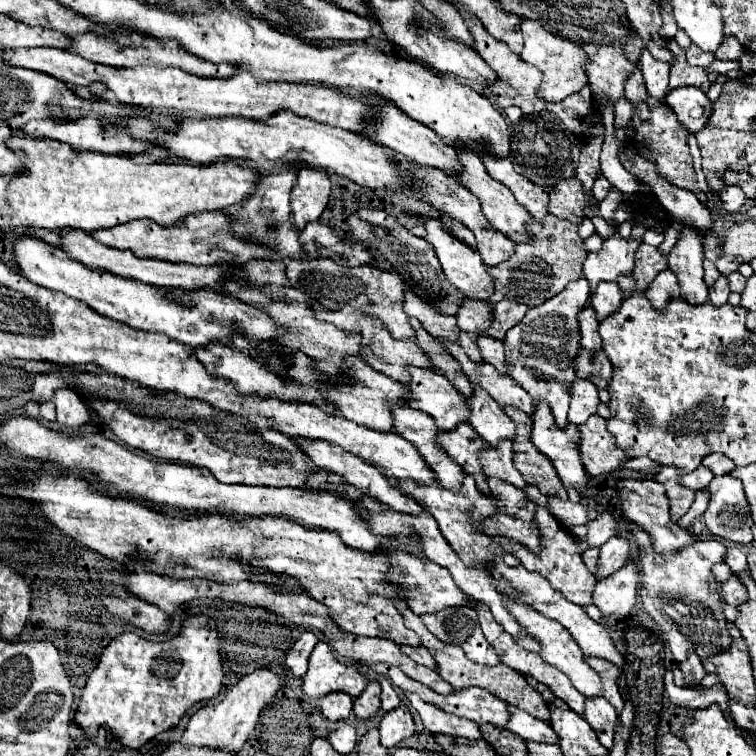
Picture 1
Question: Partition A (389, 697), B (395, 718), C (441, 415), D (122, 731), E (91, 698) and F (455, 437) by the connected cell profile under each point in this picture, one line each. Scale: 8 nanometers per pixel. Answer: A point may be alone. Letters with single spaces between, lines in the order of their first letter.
A
B
C
D E
F

